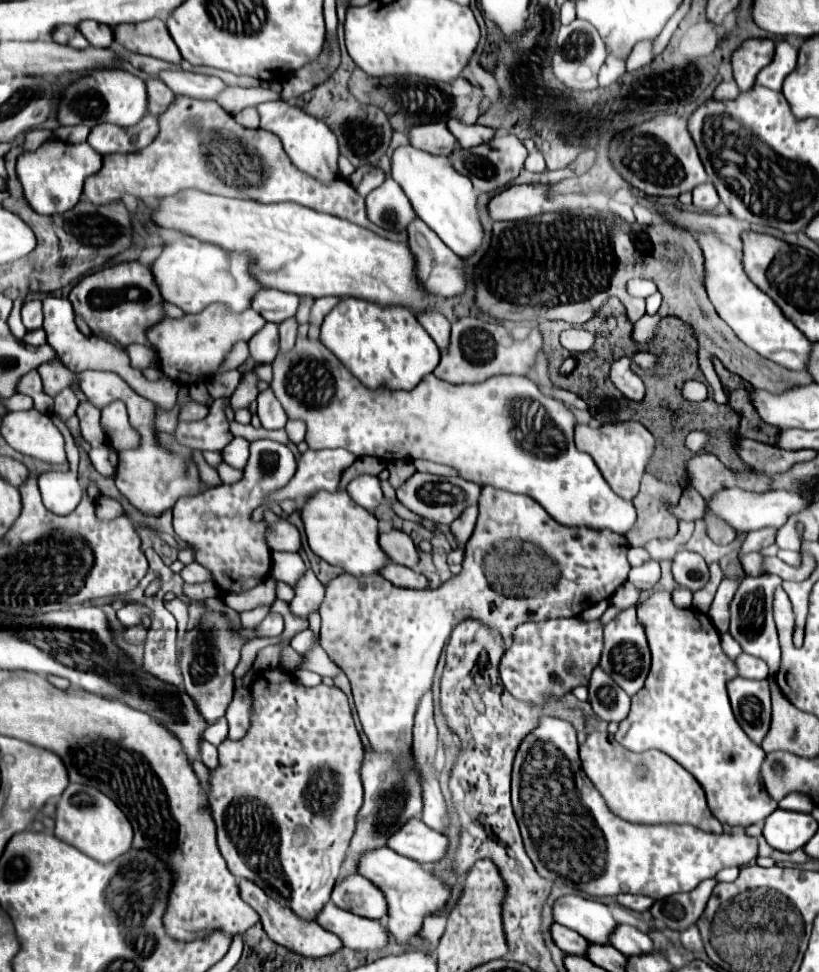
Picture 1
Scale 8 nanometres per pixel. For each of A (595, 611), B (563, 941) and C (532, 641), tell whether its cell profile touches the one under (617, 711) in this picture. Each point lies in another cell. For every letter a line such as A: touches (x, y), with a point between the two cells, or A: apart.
A: apart
B: apart
C: touches (591, 674)

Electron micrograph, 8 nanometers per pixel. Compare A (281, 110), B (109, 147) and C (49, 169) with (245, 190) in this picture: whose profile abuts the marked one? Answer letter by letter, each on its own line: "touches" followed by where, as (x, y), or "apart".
A: touches (292, 162)
B: touches (143, 147)
C: touches (95, 174)

